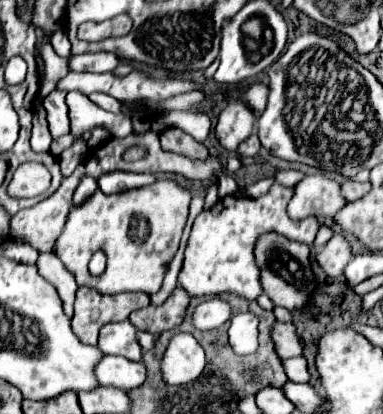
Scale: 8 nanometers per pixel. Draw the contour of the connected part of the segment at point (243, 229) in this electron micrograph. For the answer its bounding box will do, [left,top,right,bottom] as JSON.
[180,182,320,300]

